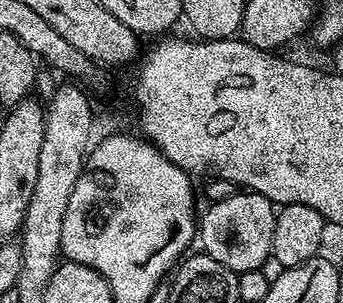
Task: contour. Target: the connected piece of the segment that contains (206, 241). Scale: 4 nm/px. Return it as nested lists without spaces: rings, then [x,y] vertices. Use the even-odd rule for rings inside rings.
[[[248,189],[238,190],[237,194],[227,197],[226,200],[210,202],[209,208],[203,211],[199,219],[199,243],[202,243],[204,254],[209,255],[219,265],[235,272],[260,271],[263,261],[273,253],[273,234],[275,233],[275,221],[277,211],[275,204],[267,197]]]

